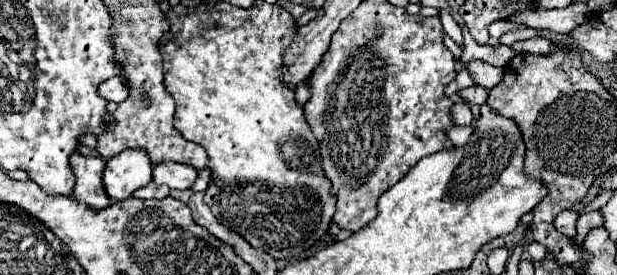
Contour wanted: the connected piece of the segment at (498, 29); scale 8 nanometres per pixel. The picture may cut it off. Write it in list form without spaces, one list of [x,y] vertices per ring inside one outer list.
[[[504,20],[504,22],[494,22],[494,24],[488,28],[488,32],[490,32],[490,42],[488,42],[488,44],[498,44],[496,40],[498,40],[504,32],[508,32],[508,30],[516,30],[516,28],[526,28],[526,26],[514,24],[514,22],[510,22],[510,20]]]

